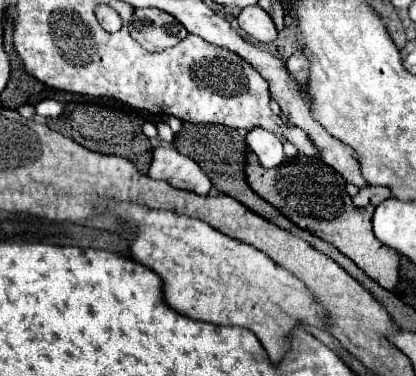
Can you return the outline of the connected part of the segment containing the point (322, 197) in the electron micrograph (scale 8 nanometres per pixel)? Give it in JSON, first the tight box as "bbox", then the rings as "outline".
{"bbox":[245,150,399,290],"outline":[[[249,150],[245,160],[245,178],[253,192],[257,192],[263,200],[273,204],[297,226],[327,240],[329,244],[335,244],[339,252],[351,258],[377,284],[381,284],[387,290],[393,290],[397,286],[399,254],[375,238],[371,228],[371,216],[375,208],[353,206],[351,196],[345,190],[345,180],[333,168],[329,168],[317,158],[309,160],[309,156],[301,154],[295,158],[287,158],[277,168],[263,168],[257,156]]]}

